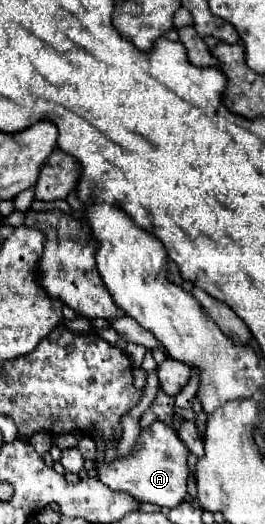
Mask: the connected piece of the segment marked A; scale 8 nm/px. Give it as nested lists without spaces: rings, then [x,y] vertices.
[[[157,420],[139,434],[137,444],[133,446],[127,458],[119,460],[115,458],[115,462],[111,464],[101,460],[97,472],[99,480],[107,484],[111,490],[129,492],[133,498],[139,498],[139,502],[151,502],[157,506],[175,508],[187,496],[187,480],[189,480],[187,458],[189,458],[189,448],[183,444],[179,434],[165,422]]]

